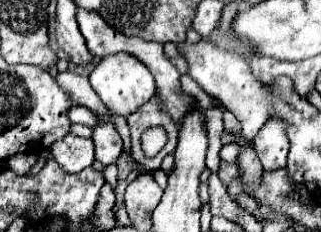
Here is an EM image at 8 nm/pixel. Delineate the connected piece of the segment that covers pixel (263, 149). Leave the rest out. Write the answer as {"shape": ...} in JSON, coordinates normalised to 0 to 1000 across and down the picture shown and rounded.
{"shape":[[[844,513],[819,539],[807,582],[788,599],[794,659],[807,694],[819,703],[826,737],[875,728],[894,711],[894,659],[900,659],[900,608],[888,582],[888,530],[869,513]]]}

